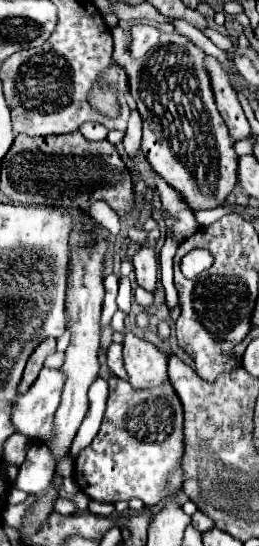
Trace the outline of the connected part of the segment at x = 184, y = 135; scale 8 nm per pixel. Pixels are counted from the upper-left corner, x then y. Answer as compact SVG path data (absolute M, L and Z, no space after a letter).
M118 21L116 27L112 27L114 35L114 60L120 67L126 69L128 73L128 83L132 97L138 105L138 113L142 117L142 153L152 165L152 169L162 175L176 191L182 193L186 199L188 207L192 211L200 209L212 209L222 205L222 201L232 193L236 185L236 167L238 167L238 155L234 153L232 145L234 141L228 135L226 123L220 117L214 95L212 95L212 85L208 79L208 71L204 67L206 53L196 47L190 39L186 41L184 35L180 35L172 23L158 23L156 29L160 31L160 41L152 51L148 51L142 59L134 59L128 53L130 45L130 27L132 23L128 21Z

